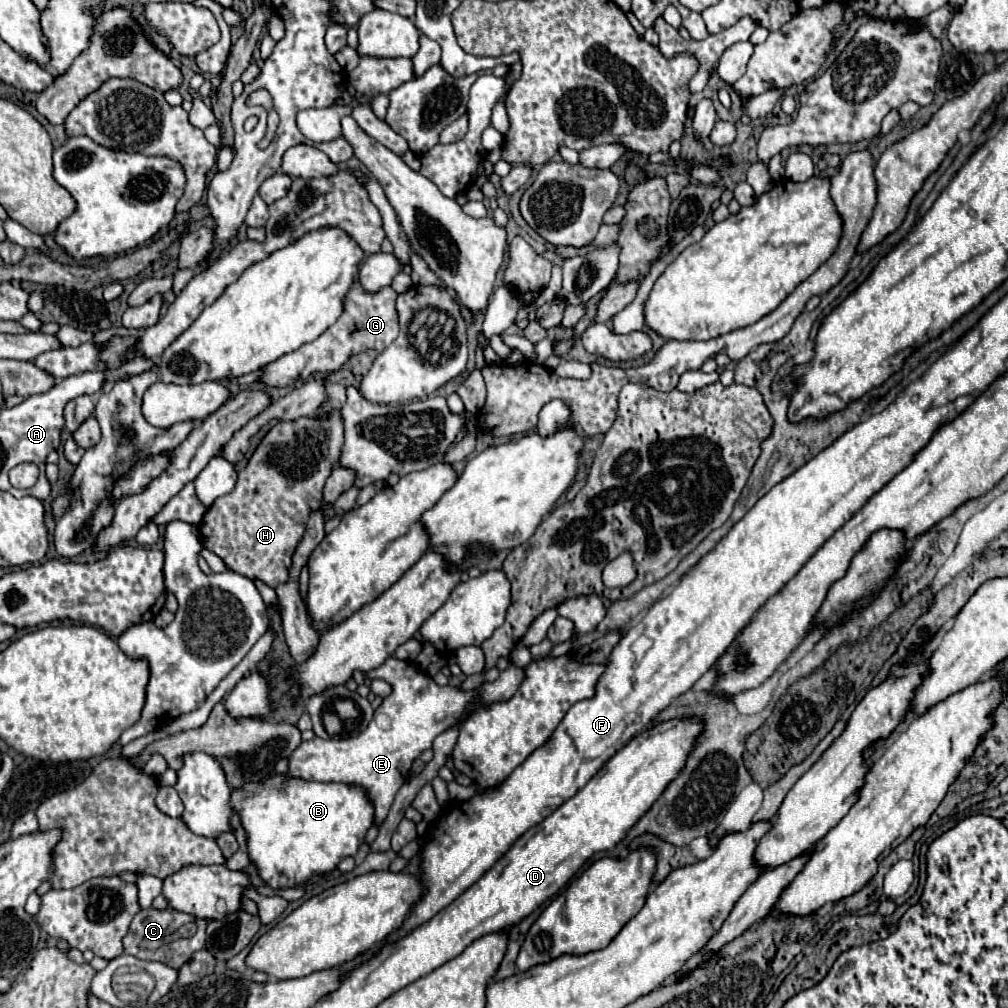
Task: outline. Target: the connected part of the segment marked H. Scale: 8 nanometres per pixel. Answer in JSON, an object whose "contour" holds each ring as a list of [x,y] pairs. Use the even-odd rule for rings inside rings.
{"contour":[[[337,413],[329,415],[321,421],[317,415],[301,417],[297,421],[281,421],[277,423],[261,441],[247,467],[239,471],[237,485],[225,497],[219,497],[205,513],[201,533],[201,543],[213,551],[221,561],[235,573],[245,575],[249,579],[259,579],[269,587],[277,587],[285,583],[289,577],[291,555],[305,531],[305,523],[313,509],[323,505],[321,491],[331,475],[331,469],[337,465],[343,445],[343,425]]]}

